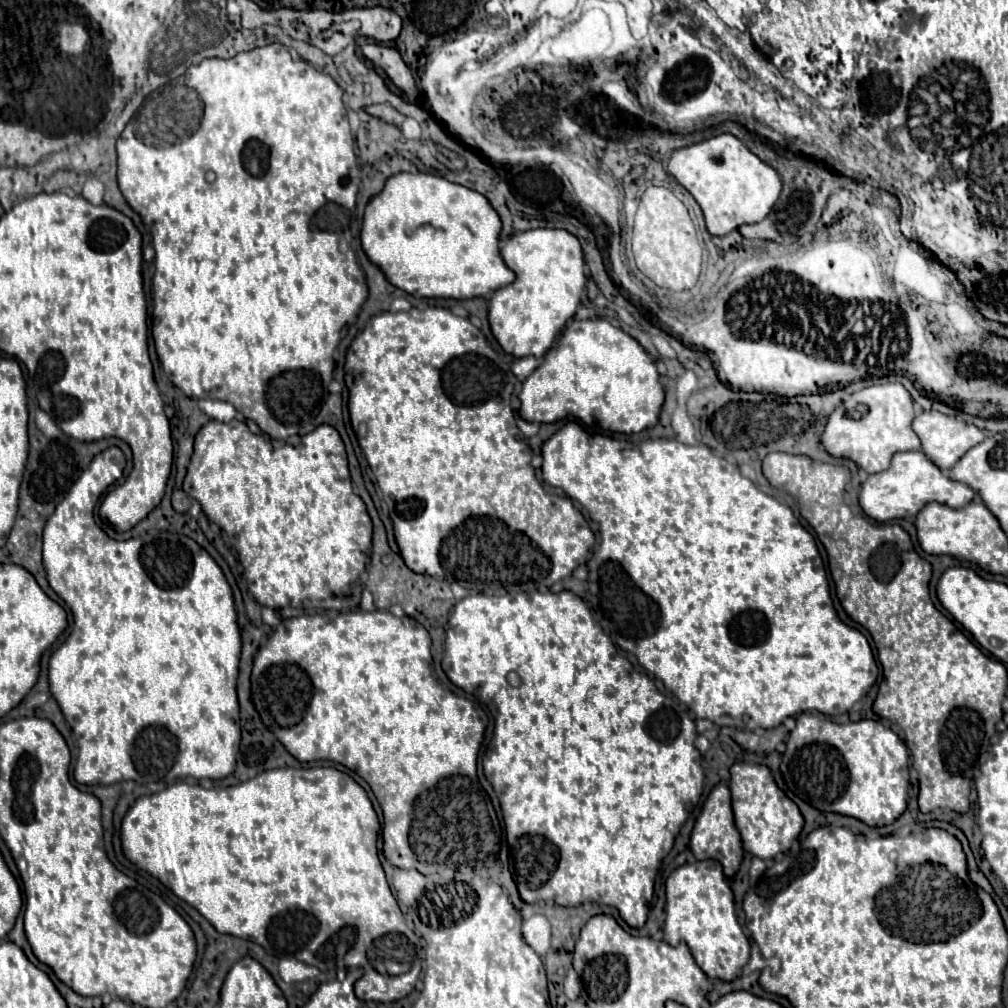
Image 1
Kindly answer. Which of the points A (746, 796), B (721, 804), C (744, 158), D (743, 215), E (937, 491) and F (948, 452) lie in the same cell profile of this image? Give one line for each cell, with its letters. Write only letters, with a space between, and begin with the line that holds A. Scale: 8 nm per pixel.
A
B
C D
E
F

